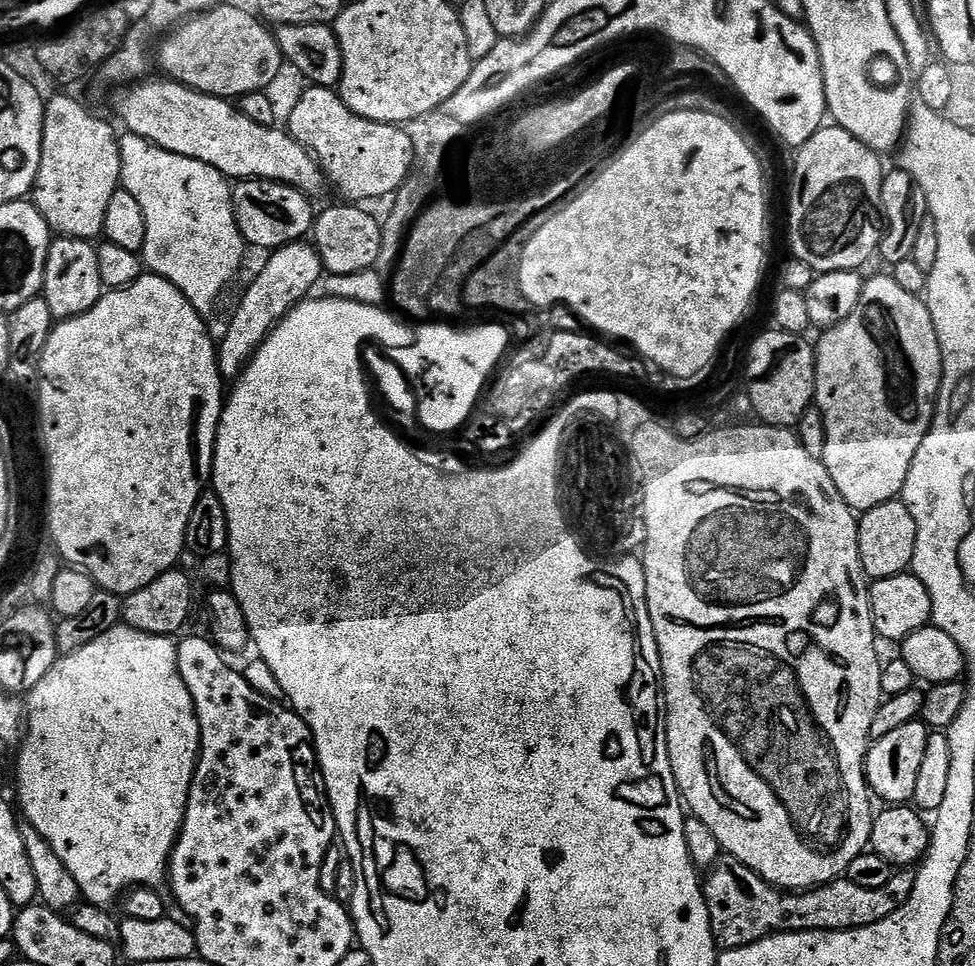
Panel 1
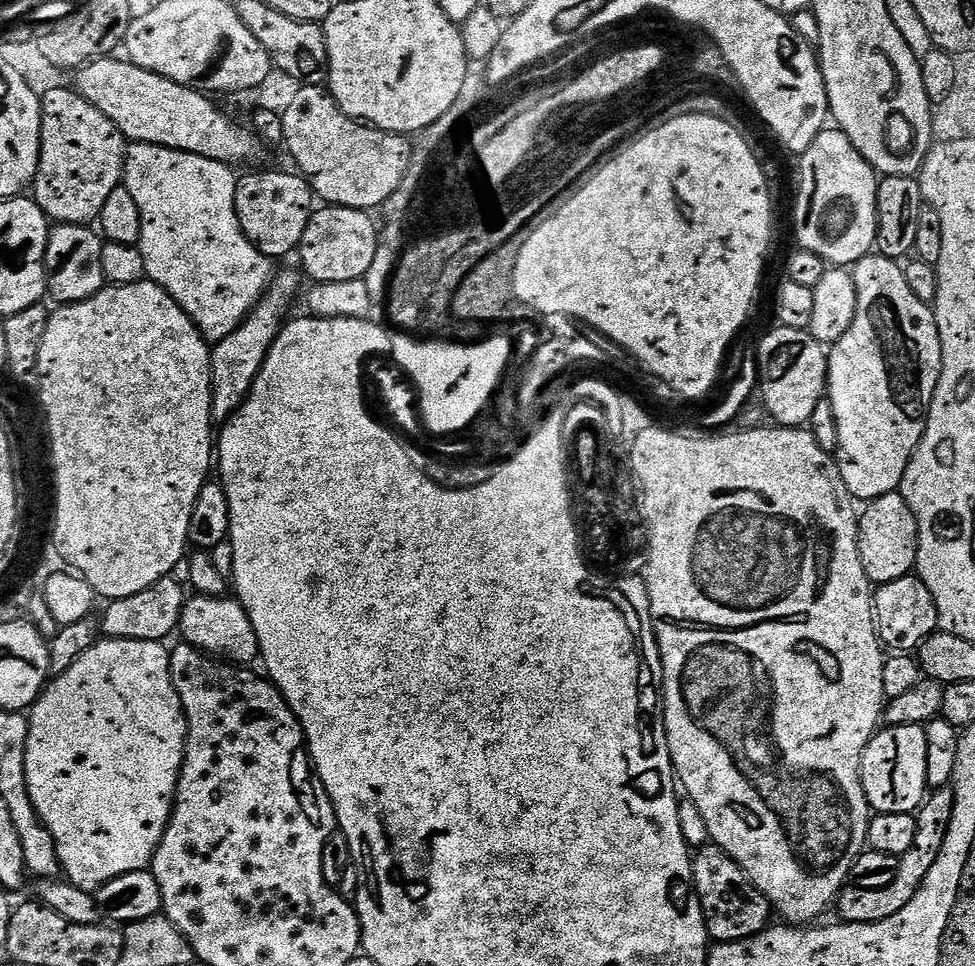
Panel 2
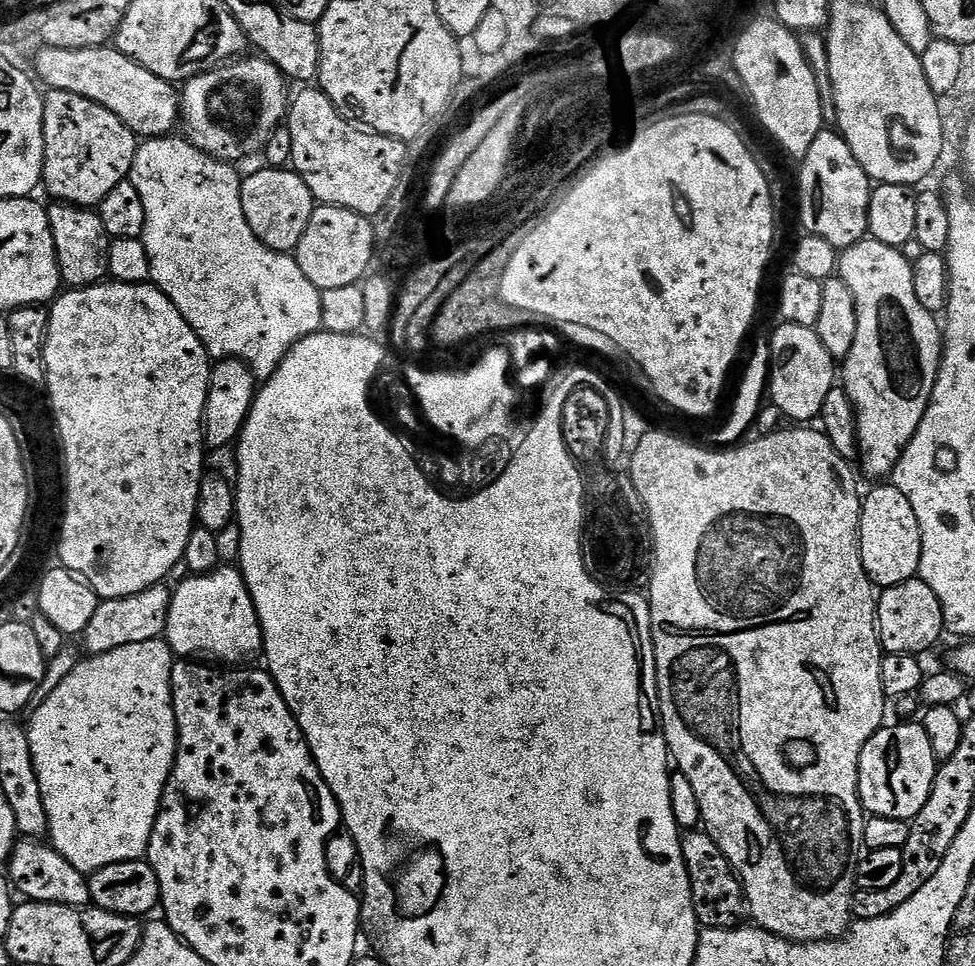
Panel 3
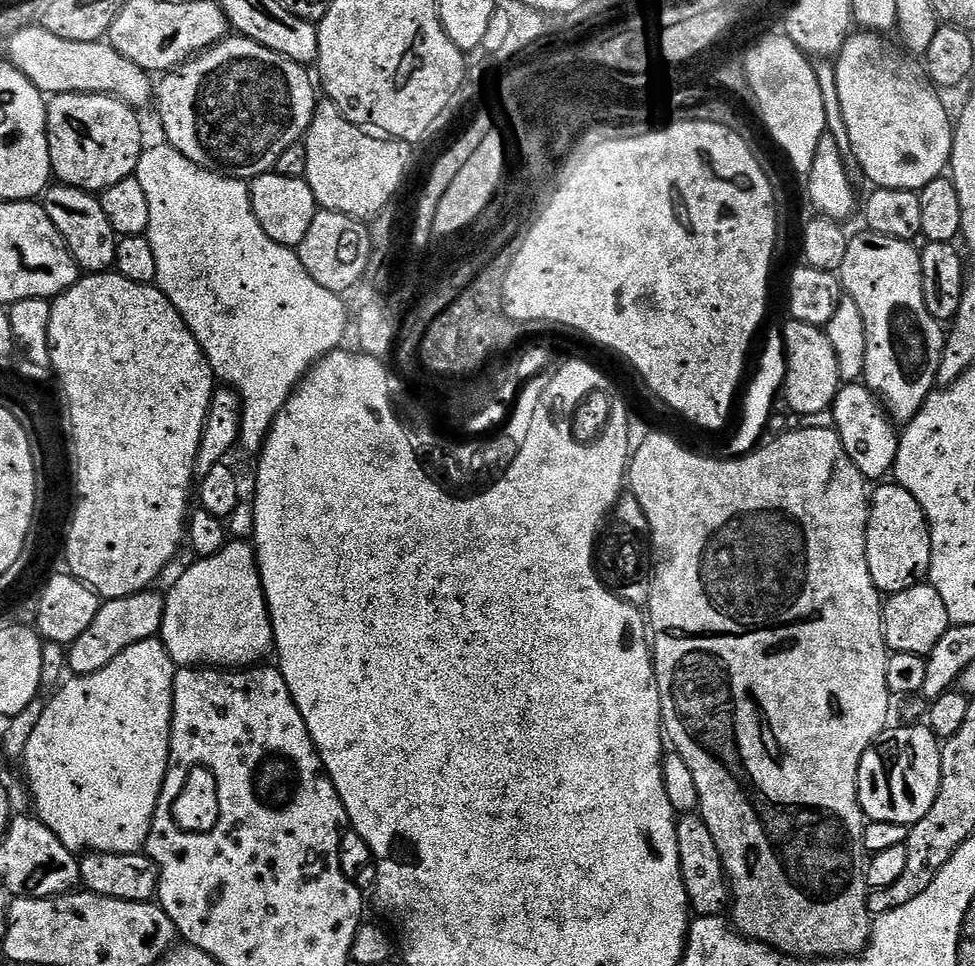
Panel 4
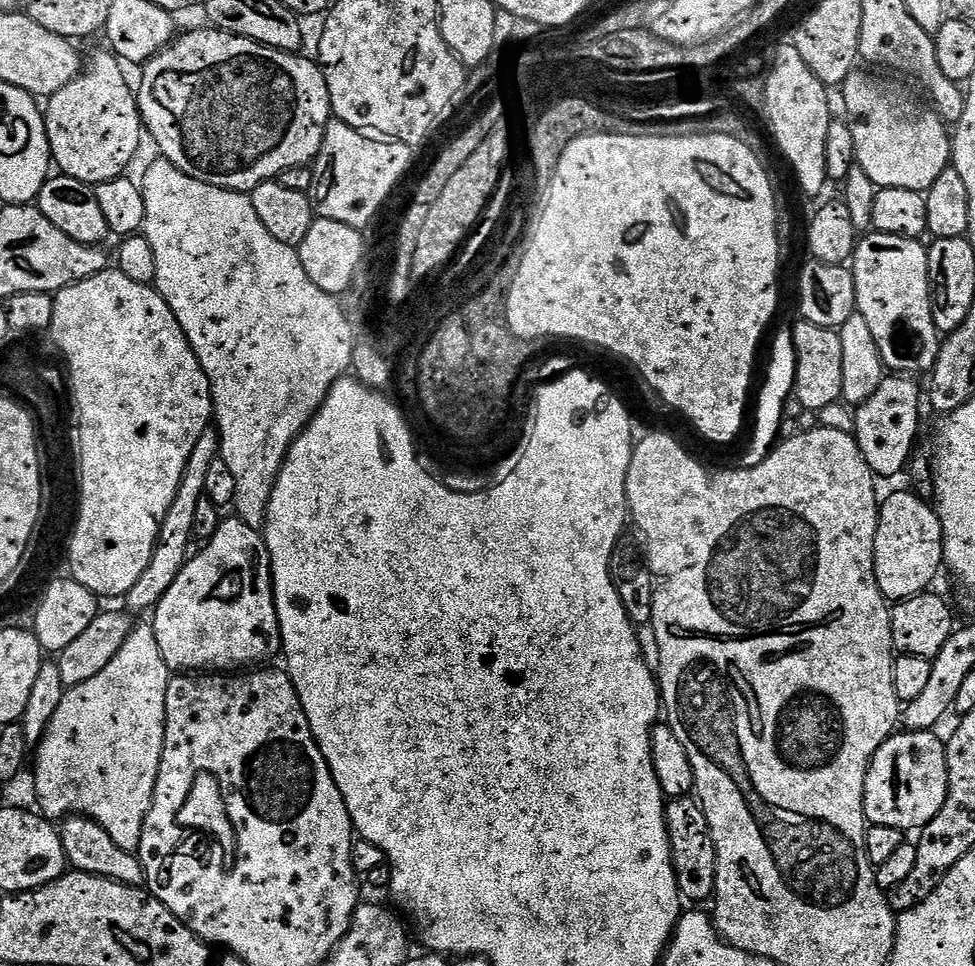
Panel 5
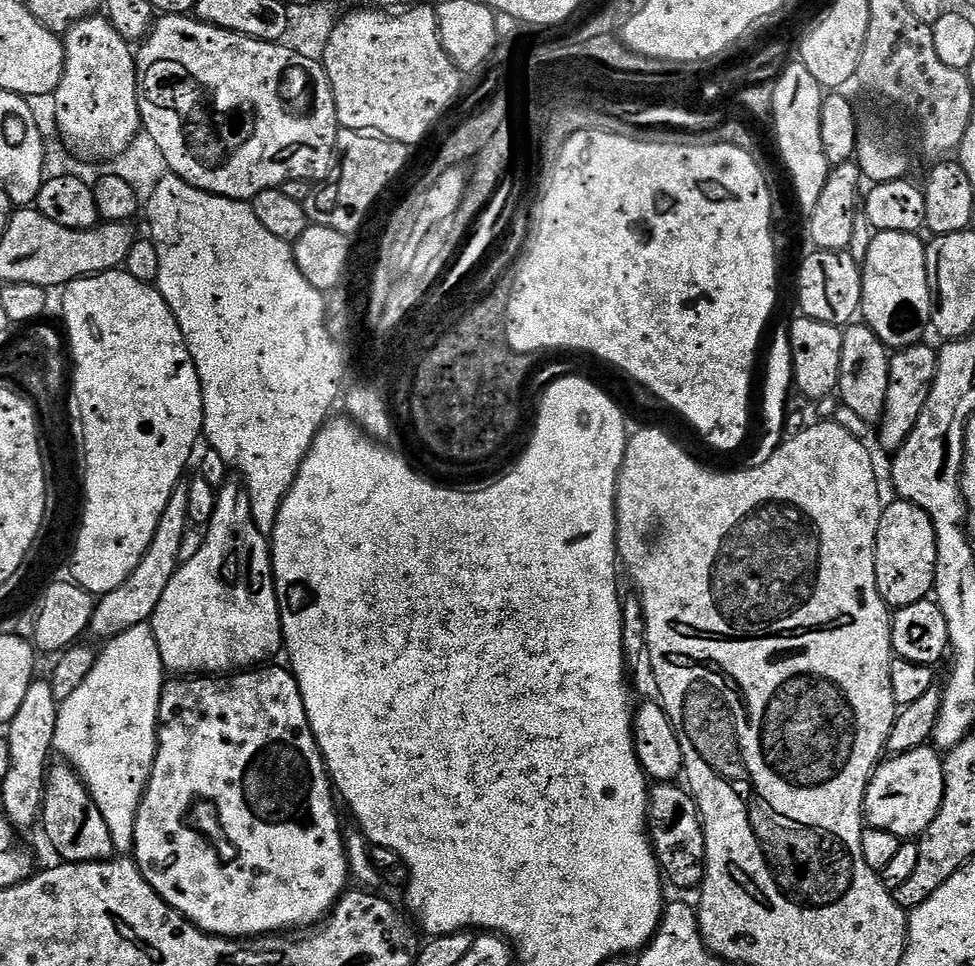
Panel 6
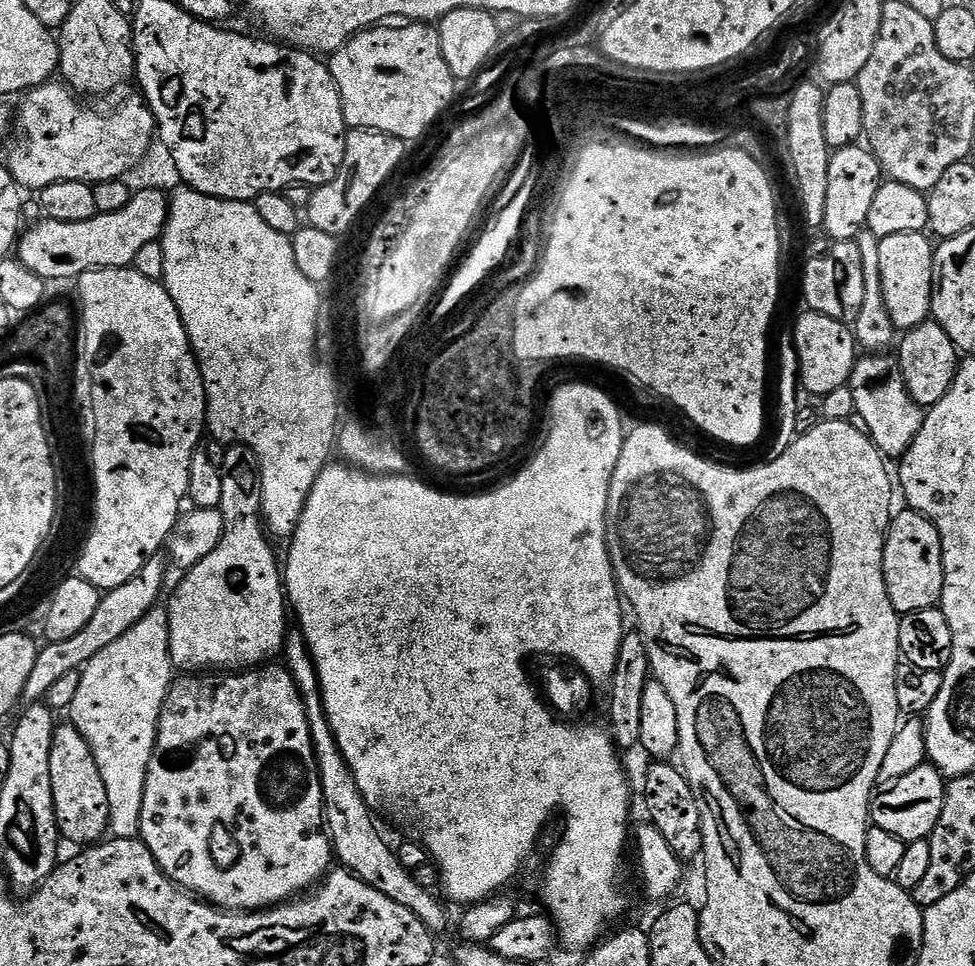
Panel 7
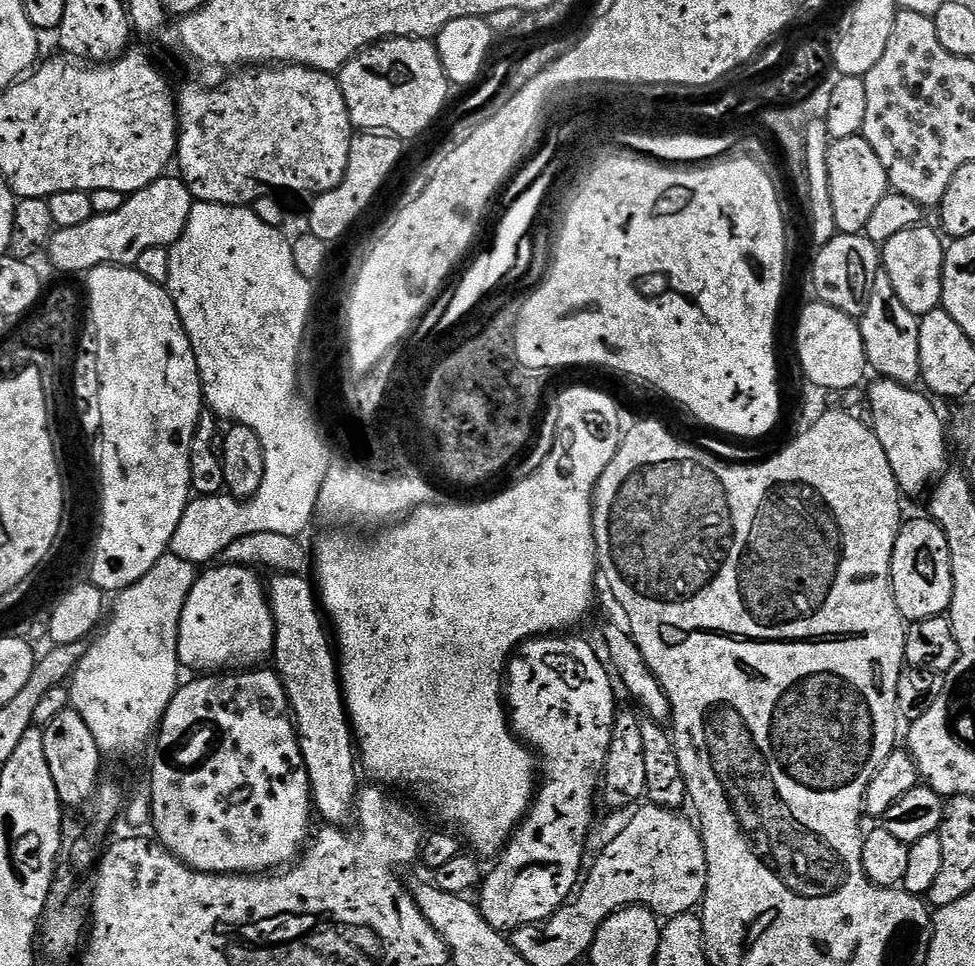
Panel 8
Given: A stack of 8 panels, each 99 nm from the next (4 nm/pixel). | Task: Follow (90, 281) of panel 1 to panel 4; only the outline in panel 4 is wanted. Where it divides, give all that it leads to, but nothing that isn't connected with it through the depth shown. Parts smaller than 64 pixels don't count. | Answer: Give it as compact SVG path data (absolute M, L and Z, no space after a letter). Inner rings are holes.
M56 182L44 189L42 207L64 237L64 243L68 245L68 251L81 273L106 272L115 265L118 237L110 226L110 218L106 218L106 210L102 210L99 199L93 193Z

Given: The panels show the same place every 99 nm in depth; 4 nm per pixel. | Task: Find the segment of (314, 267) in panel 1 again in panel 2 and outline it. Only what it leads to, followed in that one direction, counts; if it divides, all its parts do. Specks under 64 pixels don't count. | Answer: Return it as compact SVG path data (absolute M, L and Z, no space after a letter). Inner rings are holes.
M299 271L280 272L273 275L267 292L252 309L241 324L226 338L215 341L211 345L212 354L212 419L216 422L226 422L244 405L258 374L264 369L268 352L272 343L280 337L280 329L289 319L288 311L296 300L296 291L300 288Z

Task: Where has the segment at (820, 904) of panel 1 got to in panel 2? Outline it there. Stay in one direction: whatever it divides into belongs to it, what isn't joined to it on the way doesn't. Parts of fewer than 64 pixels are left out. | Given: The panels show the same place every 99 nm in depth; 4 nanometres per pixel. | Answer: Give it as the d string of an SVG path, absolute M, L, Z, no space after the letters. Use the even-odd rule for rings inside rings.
M951 787L937 788L925 799L915 813L916 833L914 846L905 856L900 857L898 874L890 886L882 886L878 890L866 890L855 886L845 887L844 891L836 897L834 912L845 924L873 924L882 922L886 918L894 918L914 894L926 882L926 874L930 874L930 866L938 862L938 854L942 854L942 842L946 842L946 830L950 826L950 818L954 814L954 793ZM709 842L692 856L692 884L700 899L706 930L716 944L729 944L756 936L769 927L771 920L768 919L773 919L774 909L770 901L717 844Z

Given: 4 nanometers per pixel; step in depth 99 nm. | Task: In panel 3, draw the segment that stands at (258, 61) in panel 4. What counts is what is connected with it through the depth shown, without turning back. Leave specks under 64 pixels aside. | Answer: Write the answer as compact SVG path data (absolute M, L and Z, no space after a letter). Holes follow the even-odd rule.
M237 58L222 64L212 72L203 72L187 81L182 88L182 128L183 135L198 150L207 156L225 162L237 162L247 156L256 156L272 140L276 127L285 123L290 107L289 81L270 61L263 58L248 60Z

